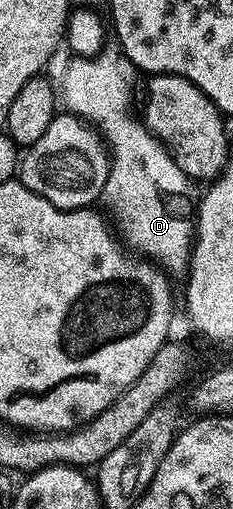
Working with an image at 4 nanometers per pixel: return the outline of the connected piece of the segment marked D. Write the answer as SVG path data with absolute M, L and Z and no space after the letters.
M101 53L95 58L73 58L73 63L64 71L64 91L62 87L62 103L69 112L80 116L91 123L107 141L110 149L110 168L108 180L104 186L106 199L112 202L114 210L120 217L130 235L131 241L145 256L161 264L172 262L173 272L183 272L188 266L194 242L194 199L192 203L193 184L184 175L182 169L172 160L171 153L147 130L139 118L132 116L132 74L134 68L131 61L123 53L108 55Z

